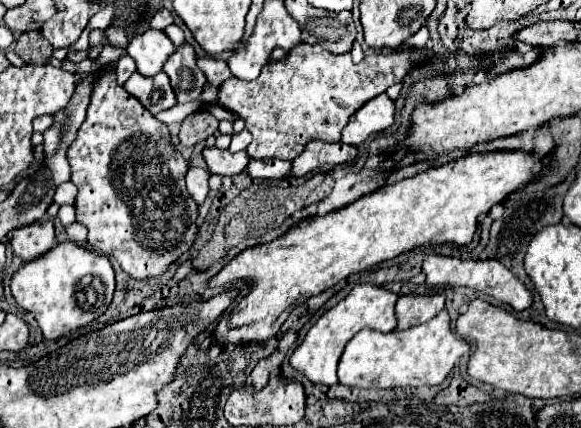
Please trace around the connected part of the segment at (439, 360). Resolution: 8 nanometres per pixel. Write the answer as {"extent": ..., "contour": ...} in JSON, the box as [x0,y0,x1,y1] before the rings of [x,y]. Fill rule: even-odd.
{"extent":[338,309,470,389],"contour":[[[446,309],[440,311],[428,323],[406,331],[370,331],[362,329],[354,339],[348,341],[340,363],[338,379],[346,387],[358,389],[392,389],[392,387],[420,387],[440,385],[458,359],[470,351],[470,345],[450,329]]]}

